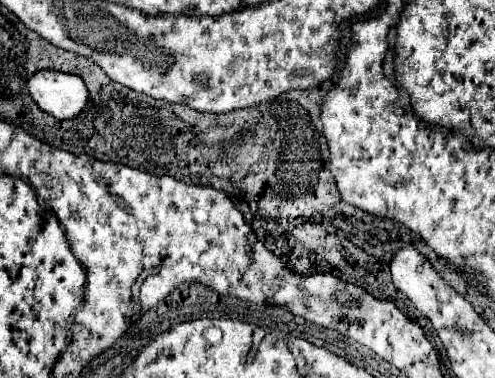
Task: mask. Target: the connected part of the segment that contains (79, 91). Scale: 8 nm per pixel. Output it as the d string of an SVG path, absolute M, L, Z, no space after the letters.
M57 70L35 72L29 78L27 88L37 106L57 120L75 118L89 100L85 82L79 76Z

